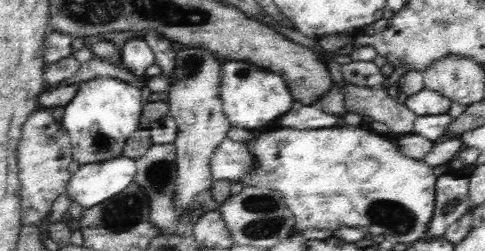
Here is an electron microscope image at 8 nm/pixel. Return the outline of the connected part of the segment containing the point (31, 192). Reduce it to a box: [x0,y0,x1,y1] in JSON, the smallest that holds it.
[17,109,73,226]

